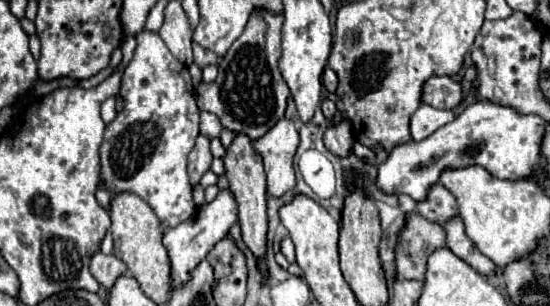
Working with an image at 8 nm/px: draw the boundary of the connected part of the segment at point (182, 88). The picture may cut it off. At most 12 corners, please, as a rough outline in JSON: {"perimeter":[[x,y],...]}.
{"perimeter":[[143,30],[105,126],[101,184],[163,228],[193,216],[191,78]]}

